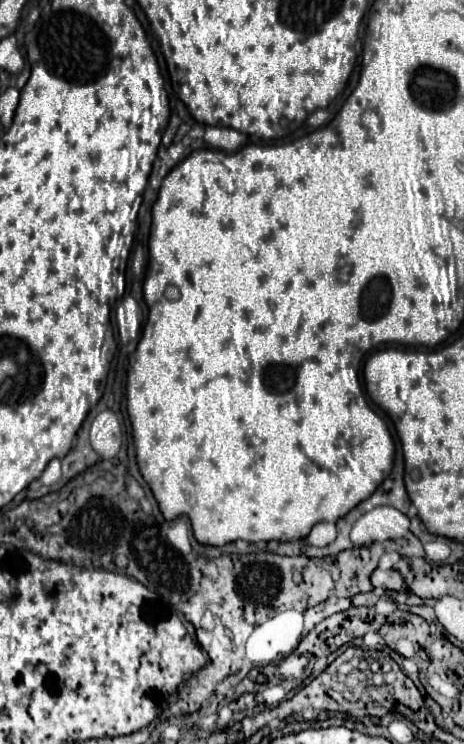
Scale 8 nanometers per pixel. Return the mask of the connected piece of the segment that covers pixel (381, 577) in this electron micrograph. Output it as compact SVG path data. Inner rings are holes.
M376 569L372 573L372 585L374 587L380 587L384 591L400 591L402 585L404 585L404 579L400 577L398 571L382 571L382 569Z

